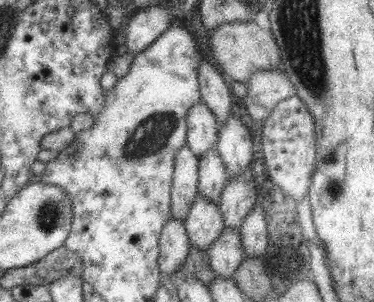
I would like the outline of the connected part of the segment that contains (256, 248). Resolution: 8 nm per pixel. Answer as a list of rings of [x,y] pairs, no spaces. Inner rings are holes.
[[[262,197],[248,215],[244,216],[239,228],[239,239],[243,253],[248,258],[262,256],[267,245],[267,228],[264,220],[264,210],[267,205]]]

